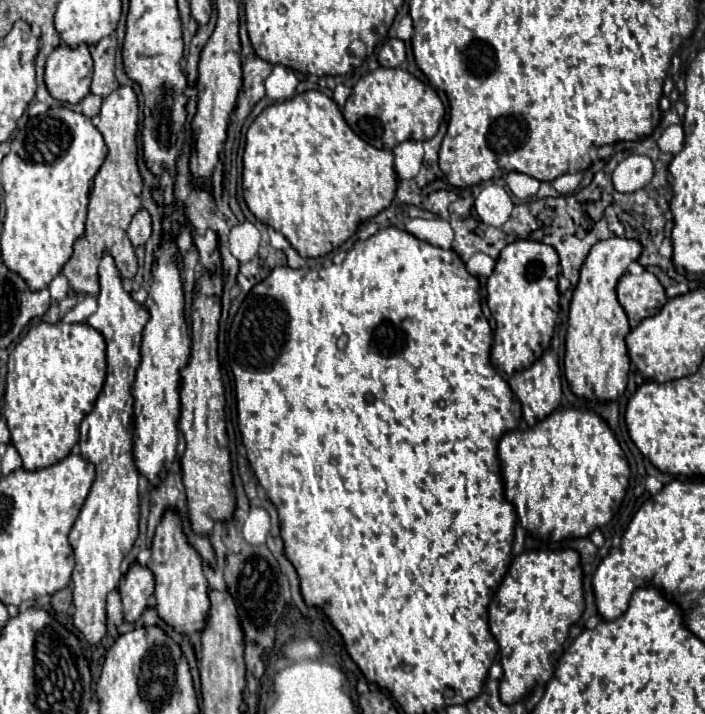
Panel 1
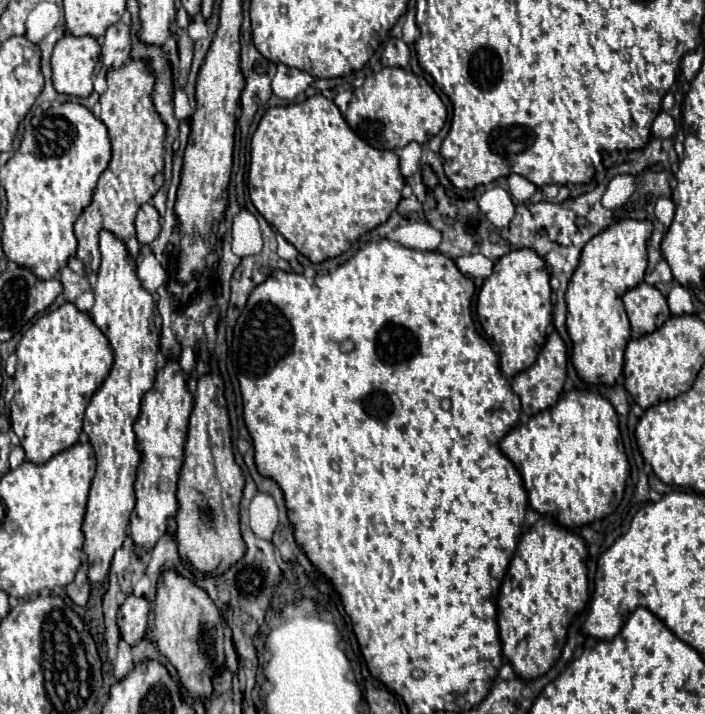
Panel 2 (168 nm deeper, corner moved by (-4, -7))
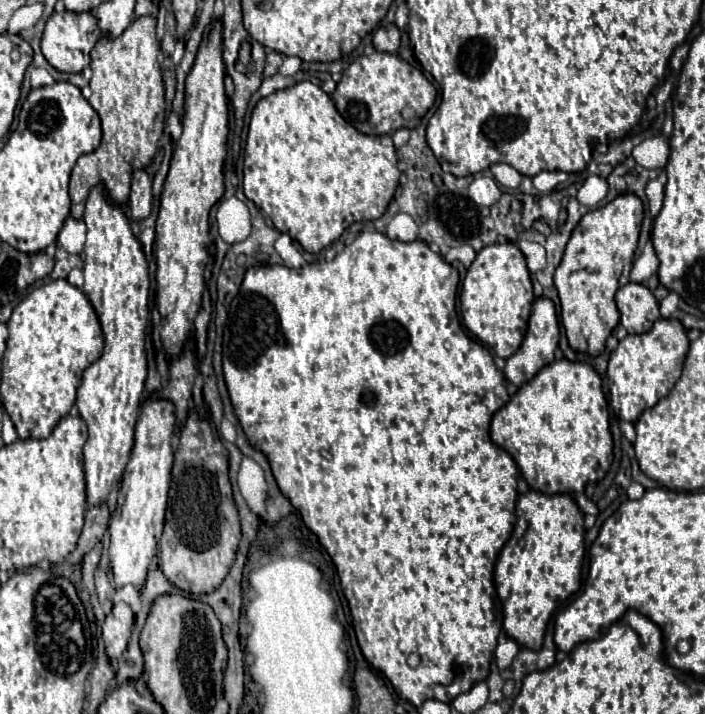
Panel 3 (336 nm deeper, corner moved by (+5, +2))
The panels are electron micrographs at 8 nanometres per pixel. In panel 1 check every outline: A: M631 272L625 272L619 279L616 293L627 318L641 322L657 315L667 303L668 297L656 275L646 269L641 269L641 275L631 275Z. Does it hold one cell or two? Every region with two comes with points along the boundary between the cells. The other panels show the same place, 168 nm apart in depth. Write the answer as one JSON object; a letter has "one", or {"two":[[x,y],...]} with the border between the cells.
{"A":"one"}

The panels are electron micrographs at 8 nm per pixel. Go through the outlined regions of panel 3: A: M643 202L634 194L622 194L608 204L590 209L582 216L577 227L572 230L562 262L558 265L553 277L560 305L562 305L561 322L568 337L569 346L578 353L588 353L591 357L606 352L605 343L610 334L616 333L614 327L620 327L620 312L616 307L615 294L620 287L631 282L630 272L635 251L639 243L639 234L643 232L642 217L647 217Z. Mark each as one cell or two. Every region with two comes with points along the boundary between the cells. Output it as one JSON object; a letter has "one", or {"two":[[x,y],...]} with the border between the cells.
{"A":"one"}

